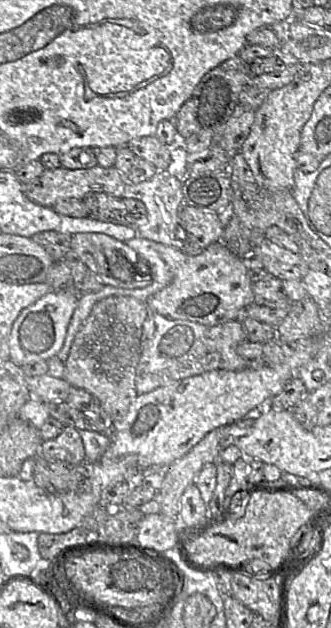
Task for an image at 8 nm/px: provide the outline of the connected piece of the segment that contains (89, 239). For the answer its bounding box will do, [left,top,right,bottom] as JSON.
[71,233,152,289]

